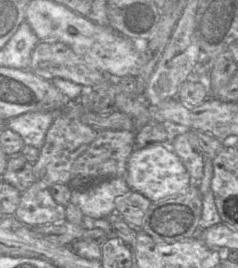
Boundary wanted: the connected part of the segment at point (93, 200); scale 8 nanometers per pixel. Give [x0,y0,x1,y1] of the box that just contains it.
[72,177,130,220]

